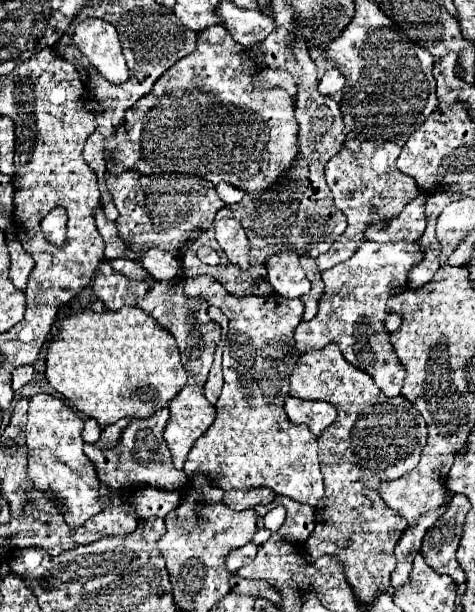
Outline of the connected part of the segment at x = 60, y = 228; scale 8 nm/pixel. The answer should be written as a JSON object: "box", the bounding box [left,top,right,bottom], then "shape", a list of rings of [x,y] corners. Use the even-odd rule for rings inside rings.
{"box":[42,207,68,245],"shape":[[[54,207],[48,213],[48,221],[42,221],[42,231],[44,231],[46,239],[54,245],[62,245],[66,241],[66,223],[68,223],[66,209]]]}

